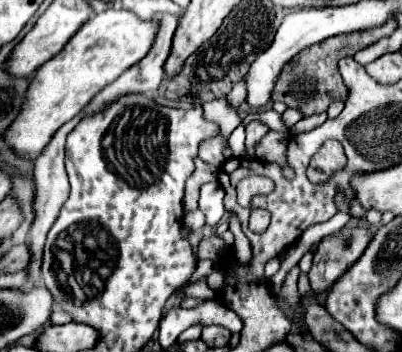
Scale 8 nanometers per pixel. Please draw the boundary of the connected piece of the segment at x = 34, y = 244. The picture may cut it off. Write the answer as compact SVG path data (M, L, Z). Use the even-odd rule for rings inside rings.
M77 119L65 123L53 137L53 141L45 147L45 153L41 153L41 157L37 157L35 161L35 199L33 199L33 211L35 211L35 219L33 225L27 233L29 241L29 255L31 255L31 263L25 269L27 277L31 283L39 281L39 267L41 267L41 255L43 255L43 243L45 243L45 233L49 231L49 227L53 225L53 221L57 219L57 213L61 209L61 205L65 203L65 197L69 195L69 181L67 181L67 171L65 171L65 139L67 133L77 125Z

